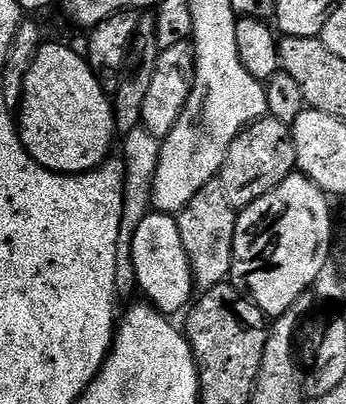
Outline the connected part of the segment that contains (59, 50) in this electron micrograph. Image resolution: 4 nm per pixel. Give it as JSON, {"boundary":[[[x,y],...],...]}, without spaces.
{"boundary":[[[46,41],[38,49],[38,57],[34,57],[34,65],[30,65],[30,73],[26,75],[24,97],[18,108],[18,130],[30,157],[38,161],[38,165],[60,175],[81,175],[96,170],[111,156],[108,154],[112,151],[112,142],[118,139],[112,99],[109,92],[102,89],[87,58],[81,52],[79,55],[71,51],[64,43],[52,41]]]}

